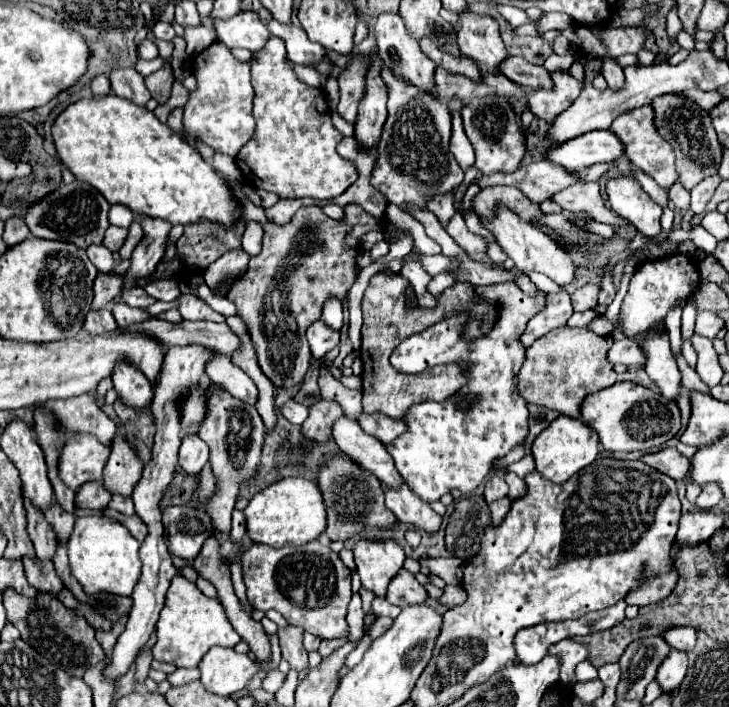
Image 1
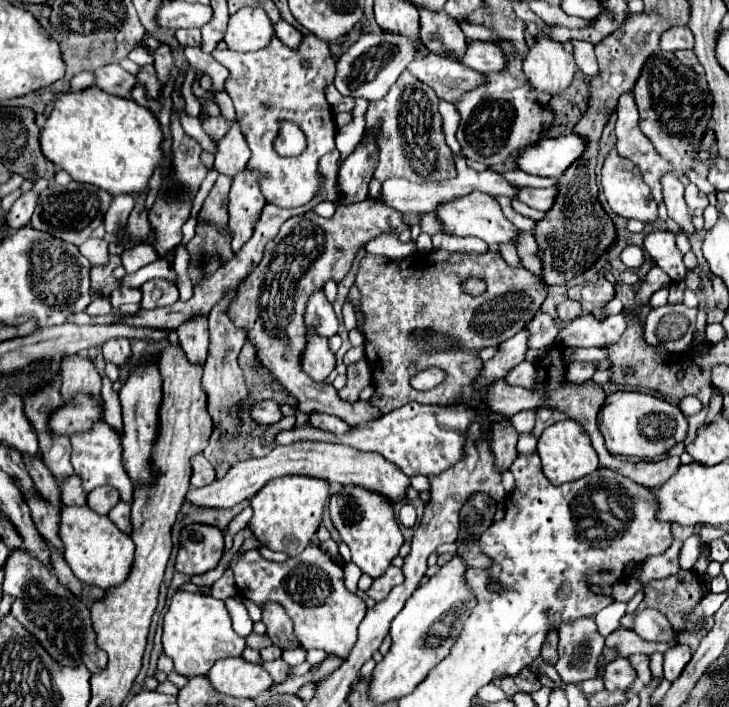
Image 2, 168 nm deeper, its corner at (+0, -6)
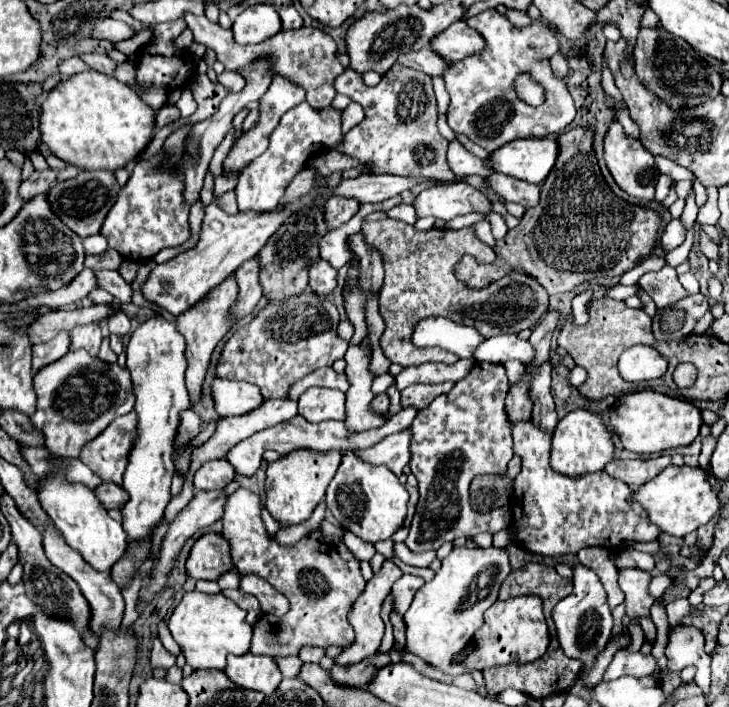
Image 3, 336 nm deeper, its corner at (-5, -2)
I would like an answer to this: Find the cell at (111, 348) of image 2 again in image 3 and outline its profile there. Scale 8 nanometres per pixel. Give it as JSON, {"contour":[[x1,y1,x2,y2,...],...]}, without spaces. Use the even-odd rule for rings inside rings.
{"contour":[[117,312,115,316,111,316,111,320,109,320,109,332,111,334,125,336,125,334,129,334,129,330,131,330,131,320,127,318,127,314]]}

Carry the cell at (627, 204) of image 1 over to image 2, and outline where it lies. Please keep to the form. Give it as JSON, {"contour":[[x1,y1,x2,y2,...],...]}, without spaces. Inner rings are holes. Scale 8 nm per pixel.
{"contour":[[612,148,602,166,602,186,610,208,624,216,642,222,654,222,658,218,658,206,650,188,642,180,640,170,628,158,622,158]]}

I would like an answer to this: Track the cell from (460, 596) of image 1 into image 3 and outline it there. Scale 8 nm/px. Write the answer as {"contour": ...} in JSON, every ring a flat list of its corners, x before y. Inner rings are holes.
{"contour":[[453,548,451,554,443,558,435,578,417,590,411,608,403,616,407,626,405,648,431,666,449,668,453,656,465,650,473,632,483,624,483,614,497,600,499,586,509,572,511,566,503,548]]}

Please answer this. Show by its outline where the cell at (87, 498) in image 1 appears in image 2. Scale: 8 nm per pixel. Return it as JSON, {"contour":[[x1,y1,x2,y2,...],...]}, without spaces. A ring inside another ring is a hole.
{"contour":[[112,486,94,488,94,490,88,494,88,506,90,506,94,512,100,512,100,514,108,514,110,508,114,508,118,502,120,502,118,490,112,488]]}

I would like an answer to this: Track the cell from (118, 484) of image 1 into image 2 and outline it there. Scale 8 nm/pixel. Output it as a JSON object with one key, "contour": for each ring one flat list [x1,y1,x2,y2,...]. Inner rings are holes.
{"contour":[[102,376,102,398,106,402,106,412,104,412,104,422,108,422,112,428,118,432,122,430,122,416,120,416,120,400,118,392,112,388,112,380,108,376]]}

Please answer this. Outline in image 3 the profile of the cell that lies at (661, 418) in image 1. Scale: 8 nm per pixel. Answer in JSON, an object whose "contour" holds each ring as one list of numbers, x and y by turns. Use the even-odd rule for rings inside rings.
{"contour":[[641,390,621,396,609,416,609,426,617,434,621,446,637,454,657,454,669,448,687,446,697,438,701,422,703,420,697,406,687,400,671,398,653,390]]}

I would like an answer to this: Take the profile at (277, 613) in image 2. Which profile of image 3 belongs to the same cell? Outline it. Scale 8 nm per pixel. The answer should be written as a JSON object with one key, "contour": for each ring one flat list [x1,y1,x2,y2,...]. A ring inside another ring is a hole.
{"contour":[[241,576,239,588,247,594,253,594,259,600,261,610,265,614,273,614,273,616,287,614,287,608,289,608,287,598,281,592,277,592,275,588,271,588,271,584,267,584,259,576]]}

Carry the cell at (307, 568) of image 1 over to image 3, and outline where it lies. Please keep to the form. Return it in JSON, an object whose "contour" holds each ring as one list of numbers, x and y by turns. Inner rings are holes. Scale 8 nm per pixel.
{"contour":[[235,490,223,514,223,536,231,544,231,558,237,572,255,574,267,580,275,590,285,594,291,608,285,616,262,614,253,625,251,652,267,656,297,654,301,646,339,646,355,642,355,630,351,628,349,614,351,604,361,596,365,580,359,572,359,562,345,562,333,544,325,544,313,538,303,538,295,546,279,546,265,532,261,520,261,496,249,490]]}

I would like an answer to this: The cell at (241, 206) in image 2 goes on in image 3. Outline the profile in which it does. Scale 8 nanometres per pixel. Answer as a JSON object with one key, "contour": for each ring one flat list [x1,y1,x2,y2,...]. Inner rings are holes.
{"contour":[[301,102,299,106,285,112,277,124,277,128,269,136,269,148,263,152,263,156,255,158,239,176,239,182,235,186,239,212,271,212,277,208,279,198,283,196,287,184,299,174,307,160,325,150,333,150,335,144,343,142,341,132,341,112,335,108,325,108,321,112,313,110,307,102]]}

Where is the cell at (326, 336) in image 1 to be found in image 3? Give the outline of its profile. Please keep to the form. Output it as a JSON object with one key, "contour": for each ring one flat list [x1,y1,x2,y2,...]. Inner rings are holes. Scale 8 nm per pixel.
{"contour":[[319,260,309,268,309,288,315,294,321,294,321,296,331,294,333,288,337,286,335,278,337,278,337,272,331,268,327,260]]}

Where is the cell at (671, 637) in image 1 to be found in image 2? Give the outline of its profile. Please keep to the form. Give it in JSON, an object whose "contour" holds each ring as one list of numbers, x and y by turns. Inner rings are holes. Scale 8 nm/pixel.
{"contour":[[646,608,642,612,636,612,632,630,642,640,648,640,648,642,668,642,674,638,670,622,666,620,666,616,662,616,662,612,658,612,654,608]]}

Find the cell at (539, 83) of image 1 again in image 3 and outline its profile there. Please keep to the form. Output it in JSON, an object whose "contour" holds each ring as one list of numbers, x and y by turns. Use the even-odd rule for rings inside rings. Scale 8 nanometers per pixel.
{"contour":[[459,20,435,36,431,48,443,58,455,62,463,60,463,56,471,56,471,52,483,52,483,36,479,36,479,32,475,34,473,28,467,28,467,24]]}

